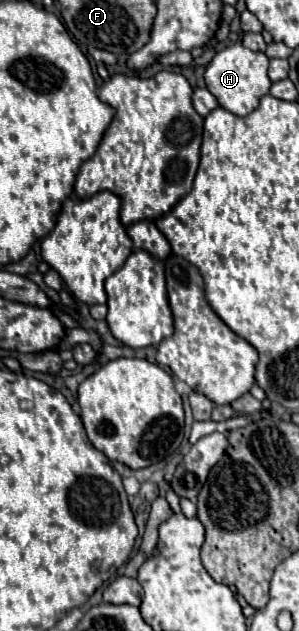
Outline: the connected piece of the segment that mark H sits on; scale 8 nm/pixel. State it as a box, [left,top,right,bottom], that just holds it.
[203,43,271,117]

